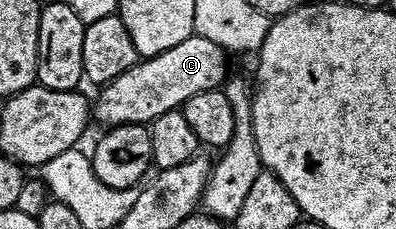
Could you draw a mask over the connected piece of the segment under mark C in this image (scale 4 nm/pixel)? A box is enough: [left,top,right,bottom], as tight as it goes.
[93,34,228,126]

